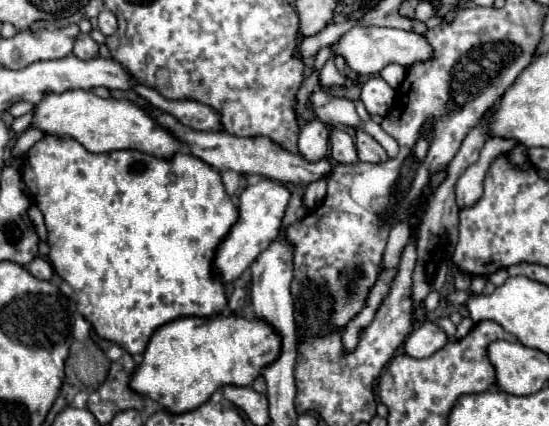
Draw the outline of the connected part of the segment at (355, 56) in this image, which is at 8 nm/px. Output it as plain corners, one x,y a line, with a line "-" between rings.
379,26
351,28
345,36
339,38
339,42
333,44
333,52
341,54
347,66
363,76
375,76
389,64
399,64
409,68
417,62
427,62
433,58
433,48
423,34
397,30
397,28
379,28

